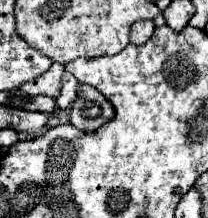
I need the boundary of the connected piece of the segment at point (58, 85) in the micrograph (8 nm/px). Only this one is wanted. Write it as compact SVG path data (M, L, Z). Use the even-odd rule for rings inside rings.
M52 63L46 73L36 77L34 81L24 83L20 89L28 95L48 95L48 97L58 97L62 89L62 75L64 75L64 65L62 63Z

